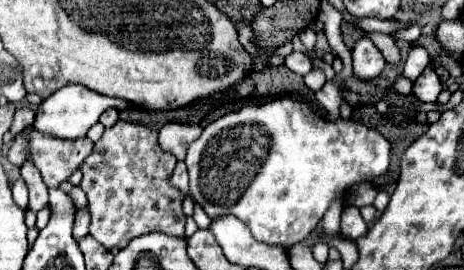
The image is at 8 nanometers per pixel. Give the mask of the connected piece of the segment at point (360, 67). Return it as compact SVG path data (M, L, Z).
M367 36L357 40L351 54L353 54L353 74L359 80L367 82L367 80L379 76L385 68L383 54L377 50L377 46Z

